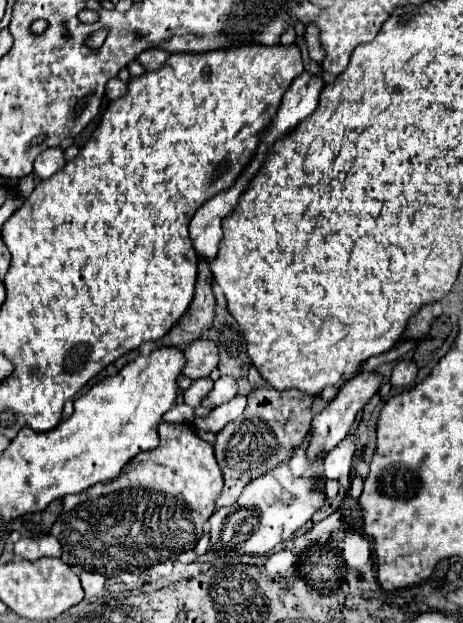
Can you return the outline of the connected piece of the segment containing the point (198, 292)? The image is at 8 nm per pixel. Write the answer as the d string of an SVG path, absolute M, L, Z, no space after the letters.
M205 258L199 260L199 276L195 284L195 298L183 318L157 342L159 346L185 346L197 338L201 338L203 330L213 326L215 316L215 292L211 270Z

